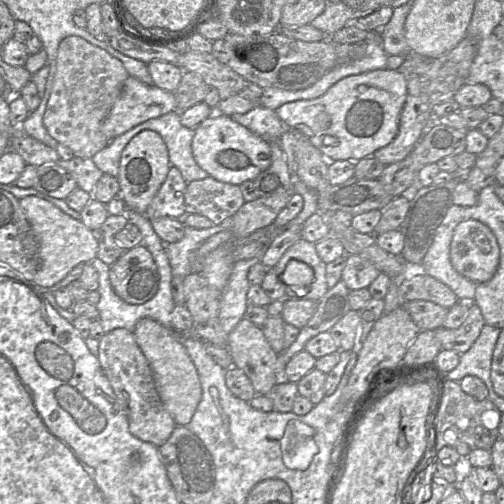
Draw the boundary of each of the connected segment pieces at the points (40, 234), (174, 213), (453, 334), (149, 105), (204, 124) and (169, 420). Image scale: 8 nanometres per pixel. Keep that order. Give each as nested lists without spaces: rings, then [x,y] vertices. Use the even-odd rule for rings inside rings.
[[[26,196],[19,201],[39,247],[39,269],[32,280],[35,285],[53,286],[76,265],[90,263],[96,258],[98,252],[96,232],[89,230],[81,221],[67,215],[47,200]]]
[[[170,165],[164,182],[143,215],[149,220],[161,217],[181,218],[185,213],[186,185],[180,171]]]
[[[473,302],[469,304],[467,316],[457,329],[444,327],[434,330],[442,350],[453,350],[458,354],[468,351],[476,341],[485,321],[479,306]]]
[[[129,75],[122,91],[101,124],[110,140],[151,118],[176,110],[173,92],[146,84]]]
[[[225,114],[203,120],[195,128],[191,148],[200,168],[214,179],[233,185],[254,180],[271,164],[269,142]]]
[[[116,328],[105,333],[99,340],[97,358],[116,397],[125,406],[130,433],[144,442],[160,447],[170,437],[176,423],[163,406],[149,363],[133,332]]]

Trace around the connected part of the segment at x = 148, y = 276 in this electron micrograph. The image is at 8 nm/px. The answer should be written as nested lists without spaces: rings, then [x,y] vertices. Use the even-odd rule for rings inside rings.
[[[138,245],[125,252],[109,266],[114,292],[129,304],[143,304],[158,290],[159,274],[151,253]]]

